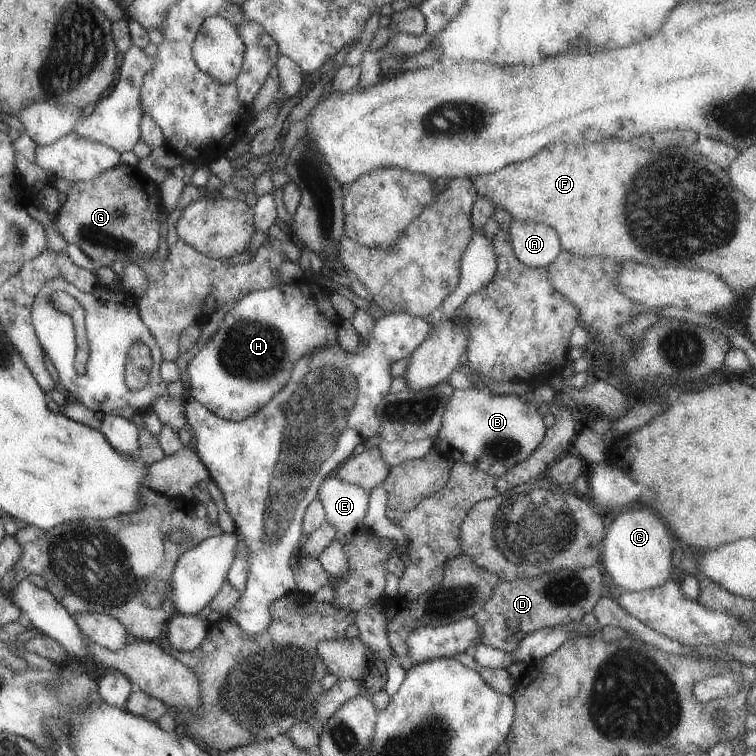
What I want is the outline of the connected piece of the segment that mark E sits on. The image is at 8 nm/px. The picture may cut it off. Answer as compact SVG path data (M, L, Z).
M329 476L319 486L317 499L324 509L324 521L334 529L340 544L348 542L362 526L368 492L362 487Z

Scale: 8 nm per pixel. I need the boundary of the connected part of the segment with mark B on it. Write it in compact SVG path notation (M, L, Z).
M476 389L453 390L445 404L436 438L433 438L433 451L453 462L465 462L493 478L502 475L526 460L542 444L546 428L536 412L537 404L533 403L513 394L491 395Z

